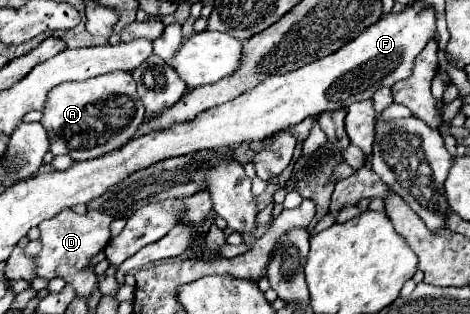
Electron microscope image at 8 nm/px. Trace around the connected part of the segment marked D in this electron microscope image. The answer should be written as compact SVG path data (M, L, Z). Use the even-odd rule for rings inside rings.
M71 209L62 210L54 218L48 218L38 224L40 228L40 242L42 250L34 258L36 270L34 274L38 278L64 278L66 284L70 284L76 290L76 296L90 298L92 292L98 288L98 276L94 270L84 270L84 266L90 264L90 258L98 254L111 239L110 225L113 218L103 212L89 210L84 215L79 215Z

